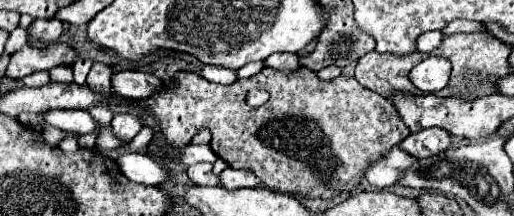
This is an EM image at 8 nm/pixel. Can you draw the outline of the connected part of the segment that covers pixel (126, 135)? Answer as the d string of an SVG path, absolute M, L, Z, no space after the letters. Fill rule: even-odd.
M117 114L111 122L111 130L113 134L123 140L123 142L129 142L135 138L135 134L141 130L141 122L137 116L133 114Z

